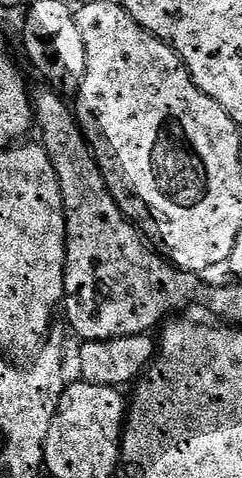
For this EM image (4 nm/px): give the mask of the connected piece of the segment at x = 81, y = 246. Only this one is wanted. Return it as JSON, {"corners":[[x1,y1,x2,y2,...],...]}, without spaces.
{"corners":[[47,89,33,93,34,122,38,130,40,126,43,148,54,164,62,188,67,212,68,270,77,270,92,289,92,295,84,302,85,308,92,311,88,318,77,320,76,330,81,339,90,342,155,331,171,310,180,310,203,296,201,275,177,270,161,258,129,222,100,174,73,107,69,103,67,106,55,89]]}

